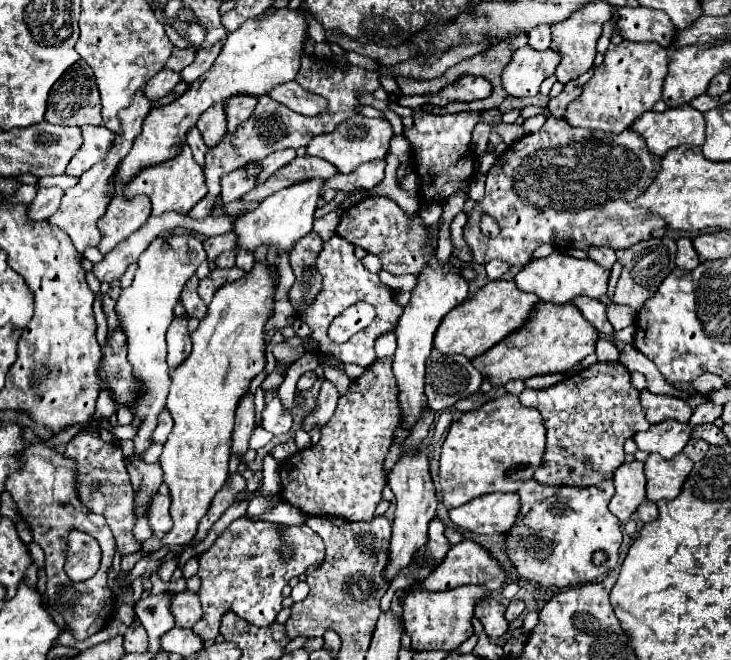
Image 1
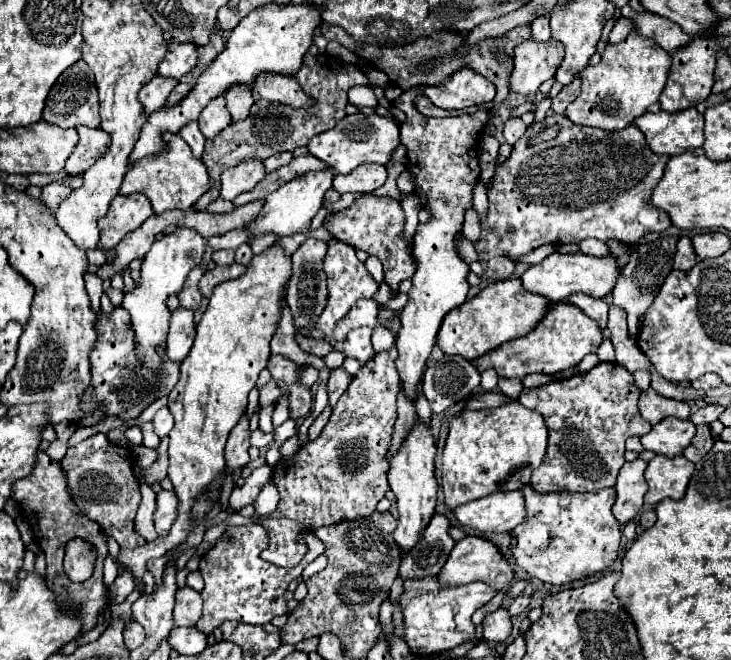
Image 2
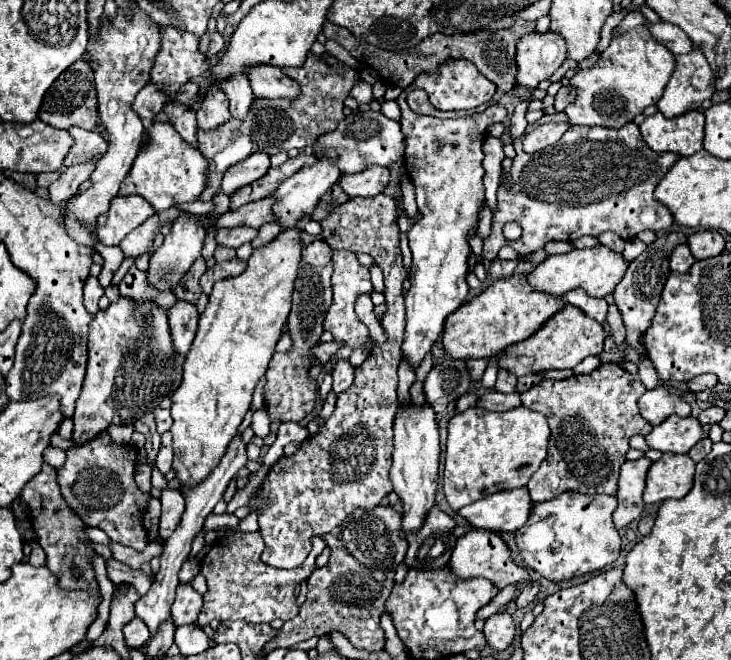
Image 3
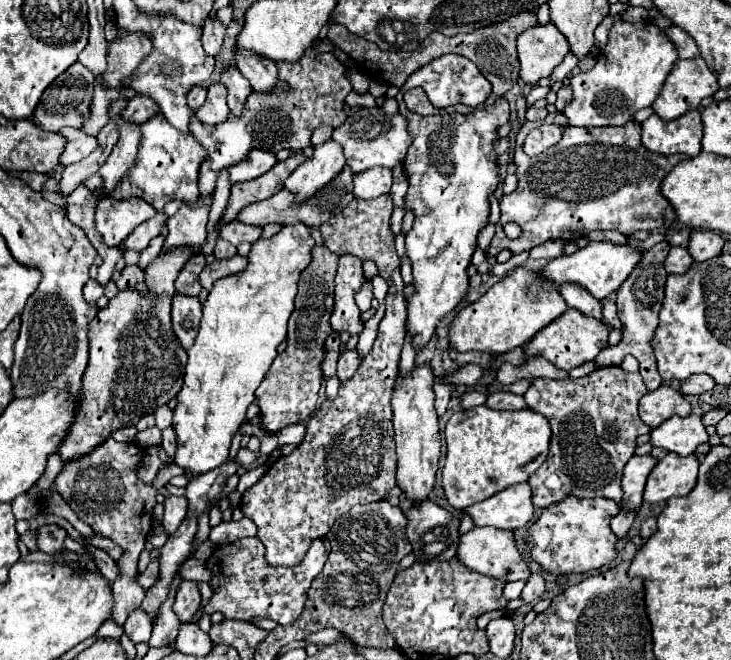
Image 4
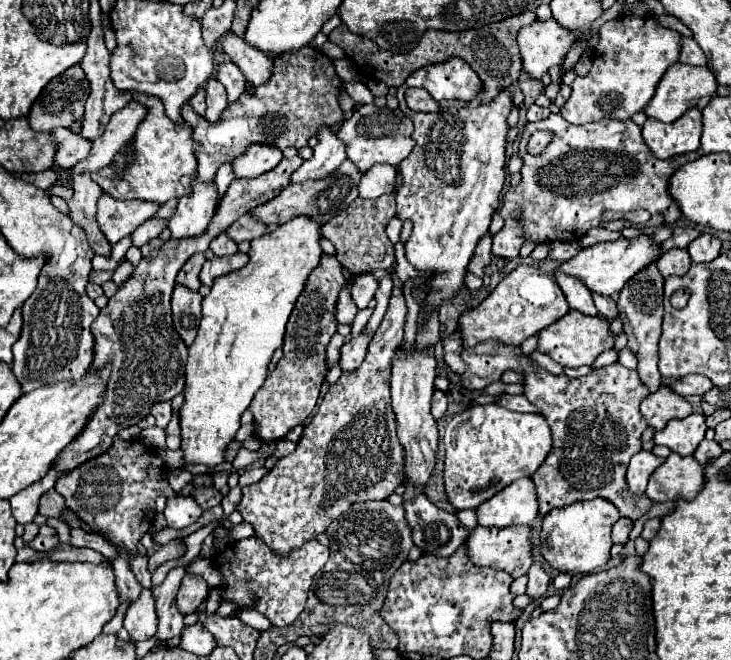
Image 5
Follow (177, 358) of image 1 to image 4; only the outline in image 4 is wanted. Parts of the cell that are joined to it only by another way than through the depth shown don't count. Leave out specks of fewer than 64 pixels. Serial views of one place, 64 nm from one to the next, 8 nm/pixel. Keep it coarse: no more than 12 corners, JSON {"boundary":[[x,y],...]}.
{"boundary":[[172,298],[172,328],[184,350],[194,344],[202,304]]}

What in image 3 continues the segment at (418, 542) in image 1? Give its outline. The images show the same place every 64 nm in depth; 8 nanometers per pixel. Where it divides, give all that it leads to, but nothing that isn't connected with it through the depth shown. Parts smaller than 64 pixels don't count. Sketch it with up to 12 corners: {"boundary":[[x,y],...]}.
{"boundary":[[398,408],[390,482],[400,536],[418,532],[438,486],[438,426]]}

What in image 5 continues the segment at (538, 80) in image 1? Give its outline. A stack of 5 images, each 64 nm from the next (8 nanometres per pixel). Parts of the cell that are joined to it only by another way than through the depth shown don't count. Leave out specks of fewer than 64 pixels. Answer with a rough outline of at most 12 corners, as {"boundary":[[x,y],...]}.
{"boundary":[[552,18],[520,30],[524,72],[540,80],[564,62],[572,36]]}

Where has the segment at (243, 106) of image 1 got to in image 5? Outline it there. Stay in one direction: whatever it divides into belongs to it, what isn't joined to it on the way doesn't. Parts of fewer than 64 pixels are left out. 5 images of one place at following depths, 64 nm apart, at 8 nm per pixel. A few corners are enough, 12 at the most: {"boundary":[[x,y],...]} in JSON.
{"boundary":[[232,62],[220,64],[216,78],[228,104],[246,92],[244,74]]}

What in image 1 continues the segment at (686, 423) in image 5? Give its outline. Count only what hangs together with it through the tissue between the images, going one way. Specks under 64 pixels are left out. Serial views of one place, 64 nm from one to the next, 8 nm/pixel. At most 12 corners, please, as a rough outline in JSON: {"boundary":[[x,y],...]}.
{"boundary":[[664,420],[632,436],[648,454],[672,458],[690,440],[690,424]]}

